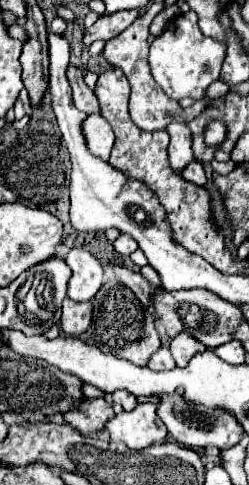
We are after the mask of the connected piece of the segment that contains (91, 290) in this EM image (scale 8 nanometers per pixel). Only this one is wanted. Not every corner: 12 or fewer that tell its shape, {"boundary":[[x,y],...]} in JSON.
{"boundary":[[85,249],[65,257],[67,297],[91,301],[103,285],[101,263]]}

